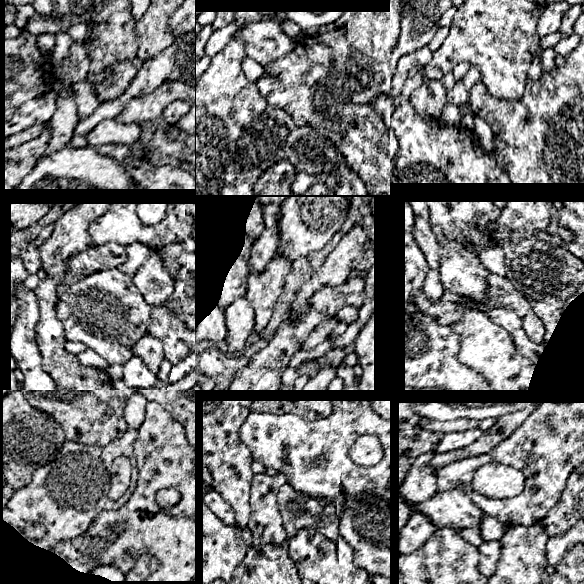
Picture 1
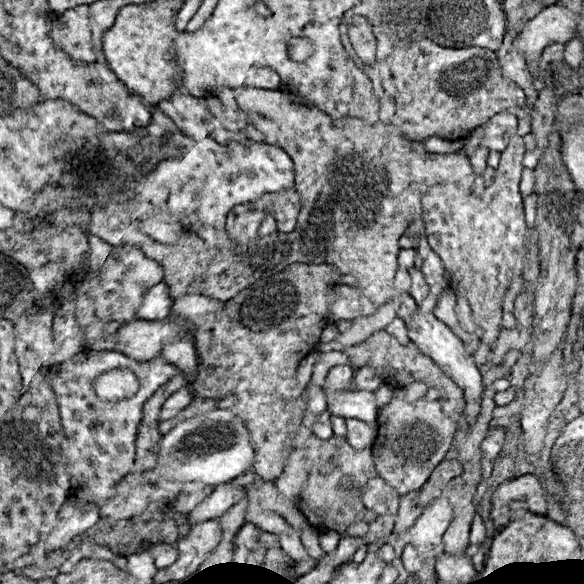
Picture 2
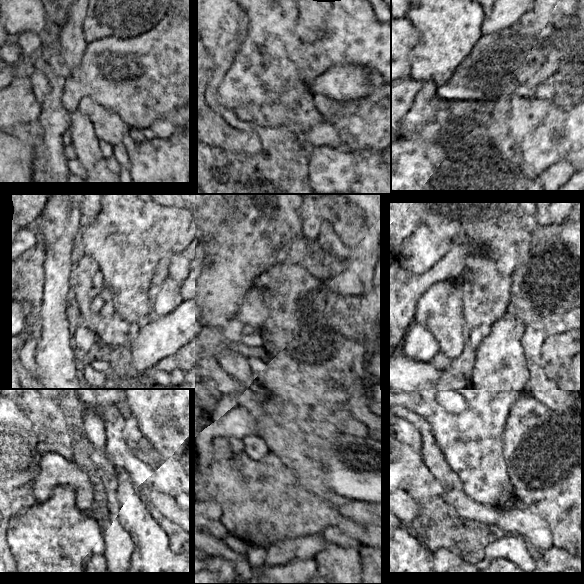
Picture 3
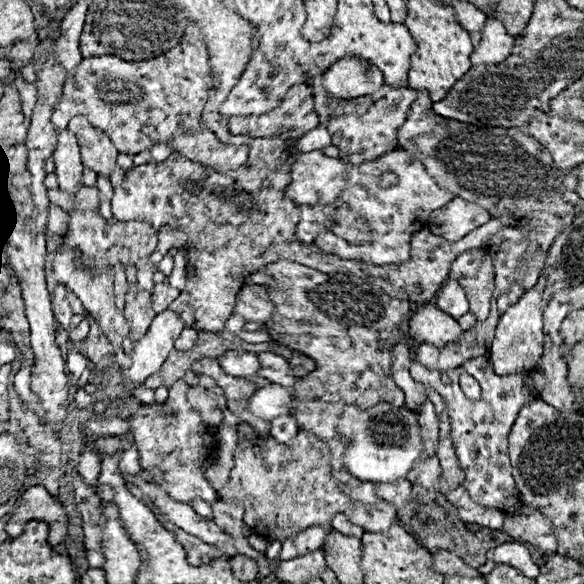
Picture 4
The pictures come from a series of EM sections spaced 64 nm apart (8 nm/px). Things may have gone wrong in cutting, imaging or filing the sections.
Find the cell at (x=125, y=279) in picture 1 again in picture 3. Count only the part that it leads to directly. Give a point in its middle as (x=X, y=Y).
(x=172, y=413)

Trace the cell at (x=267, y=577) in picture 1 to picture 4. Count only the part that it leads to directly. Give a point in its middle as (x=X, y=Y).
(x=443, y=43)

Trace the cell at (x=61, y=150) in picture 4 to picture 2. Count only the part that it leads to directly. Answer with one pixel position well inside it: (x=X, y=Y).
(x=483, y=241)

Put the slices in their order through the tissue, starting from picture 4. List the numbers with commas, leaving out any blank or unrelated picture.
4, 3, 2, 1

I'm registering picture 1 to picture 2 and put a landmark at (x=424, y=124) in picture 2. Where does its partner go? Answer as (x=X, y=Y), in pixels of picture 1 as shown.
(x=489, y=172)

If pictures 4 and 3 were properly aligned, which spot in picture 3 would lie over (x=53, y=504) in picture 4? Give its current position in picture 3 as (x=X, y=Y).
(x=73, y=471)

